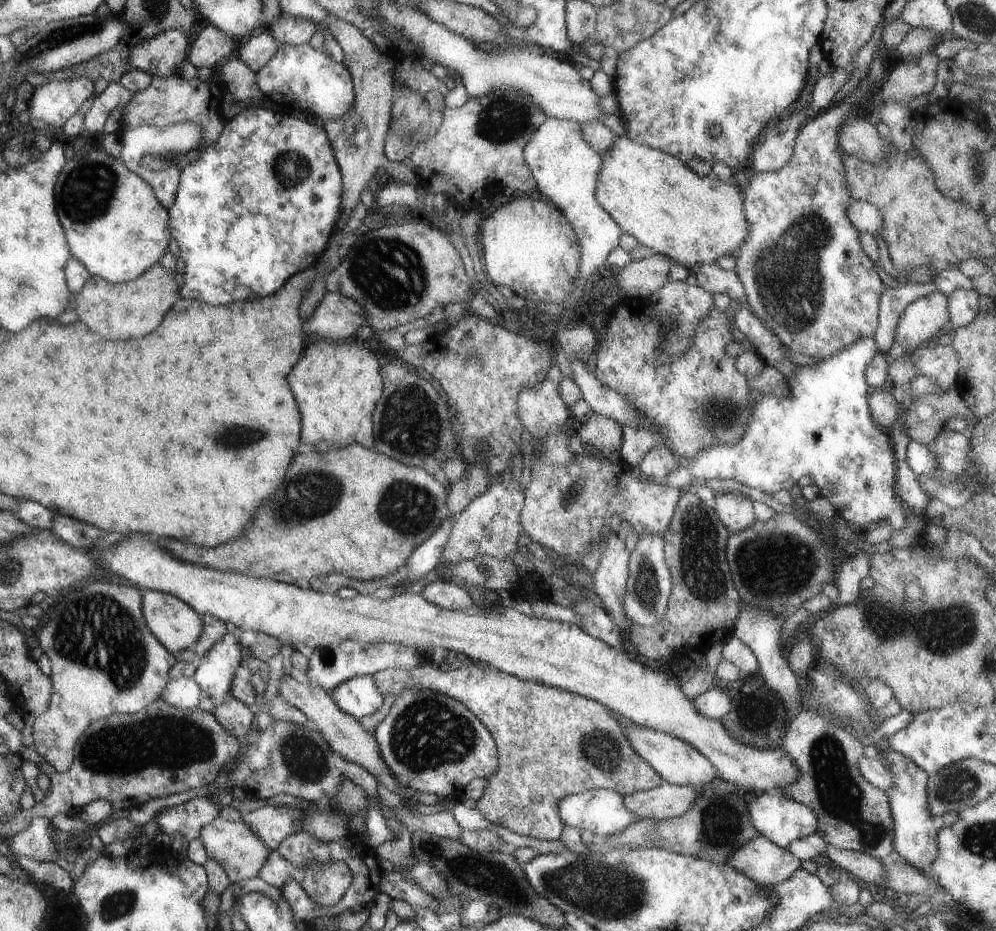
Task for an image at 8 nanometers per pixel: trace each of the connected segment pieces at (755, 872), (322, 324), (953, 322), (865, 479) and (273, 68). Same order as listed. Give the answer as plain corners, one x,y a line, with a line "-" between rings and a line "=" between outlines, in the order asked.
761,835
738,846
725,864
761,887
772,887
800,867
799,861
786,848
775,846
=
325,291
315,310
303,320
304,333
318,334
333,341
355,340
359,327
367,325
364,312
350,298
=
955,288
946,294
950,327
958,329
969,324
978,315
978,294
973,290
=
871,334
859,337
848,347
819,359
815,366
796,366
794,376
785,377
788,386
785,396
759,394
738,440
730,445
703,448
688,460
687,468
681,470
682,479
731,480
745,488
771,495
783,488
789,490
801,476
809,476
818,490
818,496
828,500
834,512
841,514
845,522
863,530
885,520
895,522
895,526
903,524
908,510
894,491
896,466
891,439
871,418
865,391
864,368
875,353
=
308,43
277,45
269,62
254,73
256,87
261,96
283,111
297,110
301,115
316,117
320,121
343,116
354,101
352,82
346,66
335,62
322,48
314,49

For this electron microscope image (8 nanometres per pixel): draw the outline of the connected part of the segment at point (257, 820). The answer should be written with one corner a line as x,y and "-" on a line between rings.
265,804
240,817
239,820
248,826
248,829
264,843
269,851
275,851
283,838
300,830
304,817
302,812
287,806

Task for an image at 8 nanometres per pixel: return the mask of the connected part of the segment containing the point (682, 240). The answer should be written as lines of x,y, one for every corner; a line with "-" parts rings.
625,135
615,137
613,142
609,145
609,148
601,154
600,157
600,169
598,170
594,190
596,202
615,221
615,224
617,224
623,234
632,235
640,245
651,249
653,253
668,256
674,264
681,264
681,266
690,268
693,264
714,264
717,257
734,253
734,250
738,249
738,246
742,245
742,242
746,239
747,229
743,218
742,192
739,191
741,180
720,181
719,179
715,179
711,174
708,176
698,176
678,158
661,152
660,150
639,144
634,140
628,139

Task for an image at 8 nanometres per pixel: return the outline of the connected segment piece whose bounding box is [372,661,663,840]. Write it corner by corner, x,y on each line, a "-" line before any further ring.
465,661
462,666
453,670
440,670
433,664
419,664
415,668
409,670
383,669
378,673
375,673
372,677
375,686
378,687
378,691
383,697
385,694
392,694
394,698
396,698
400,691
405,689
427,689
433,692
440,692
445,696
462,702
467,707
467,710
470,710
471,714
474,714
479,719
479,722
483,723
487,732
493,737
498,758
498,768
486,778
484,791
478,800
476,800
475,808
487,822
508,828
510,832
515,832
515,834
518,834
519,836
527,835
533,836
533,838
539,840
556,840
562,829
562,822
559,820
556,808
558,802
567,795
589,789
611,789
623,796
634,793
635,791
644,791
655,788
658,784
663,782
662,778
651,768
651,765
647,764
642,758
639,758
639,755
635,754
635,751
629,746
629,743
624,737
622,726
615,719
615,716
609,714
610,710
606,706
603,706
590,698
585,698
578,694
567,692
566,690
533,682
532,680
523,680
501,671
492,670
491,668
488,668
488,666
470,661

